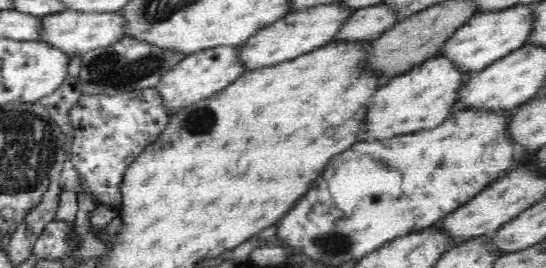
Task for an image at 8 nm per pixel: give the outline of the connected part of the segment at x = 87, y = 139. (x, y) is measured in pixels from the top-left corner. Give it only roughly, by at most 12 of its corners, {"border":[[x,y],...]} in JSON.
{"border":[[151,89],[81,96],[70,165],[97,200],[167,117]]}

